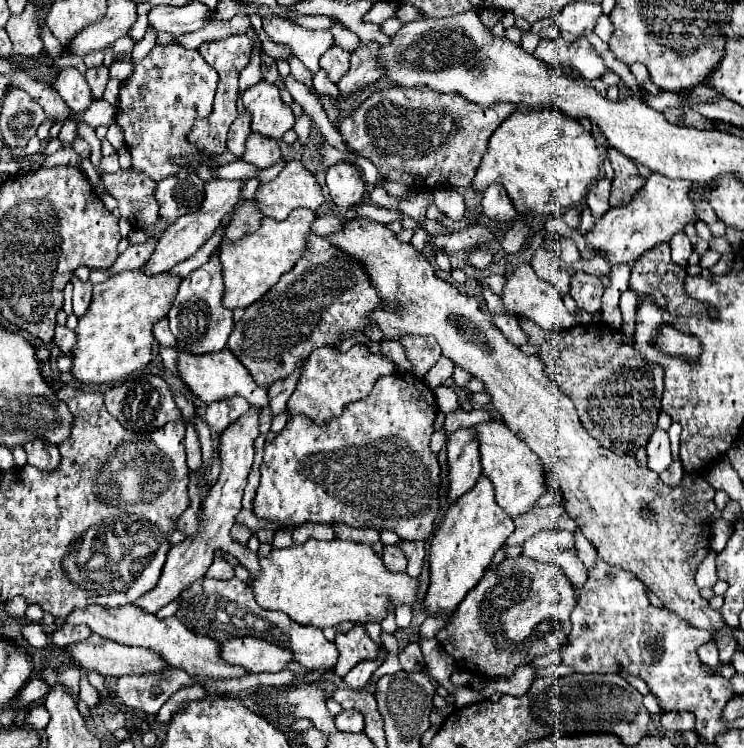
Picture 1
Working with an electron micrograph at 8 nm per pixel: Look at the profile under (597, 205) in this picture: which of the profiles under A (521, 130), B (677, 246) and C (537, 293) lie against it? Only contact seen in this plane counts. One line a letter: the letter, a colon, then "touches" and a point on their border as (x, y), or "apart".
A: touches (590, 187)
B: apart
C: apart

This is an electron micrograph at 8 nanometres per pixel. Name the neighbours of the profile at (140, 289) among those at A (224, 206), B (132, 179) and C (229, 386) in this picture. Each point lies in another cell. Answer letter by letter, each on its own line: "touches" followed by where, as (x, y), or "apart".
A: touches (153, 274)
B: apart
C: apart

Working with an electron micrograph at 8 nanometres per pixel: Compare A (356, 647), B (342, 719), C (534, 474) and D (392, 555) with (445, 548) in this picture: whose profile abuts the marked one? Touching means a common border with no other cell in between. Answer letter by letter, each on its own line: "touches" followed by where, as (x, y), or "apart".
A: apart
B: apart
C: touches (494, 496)
D: apart

